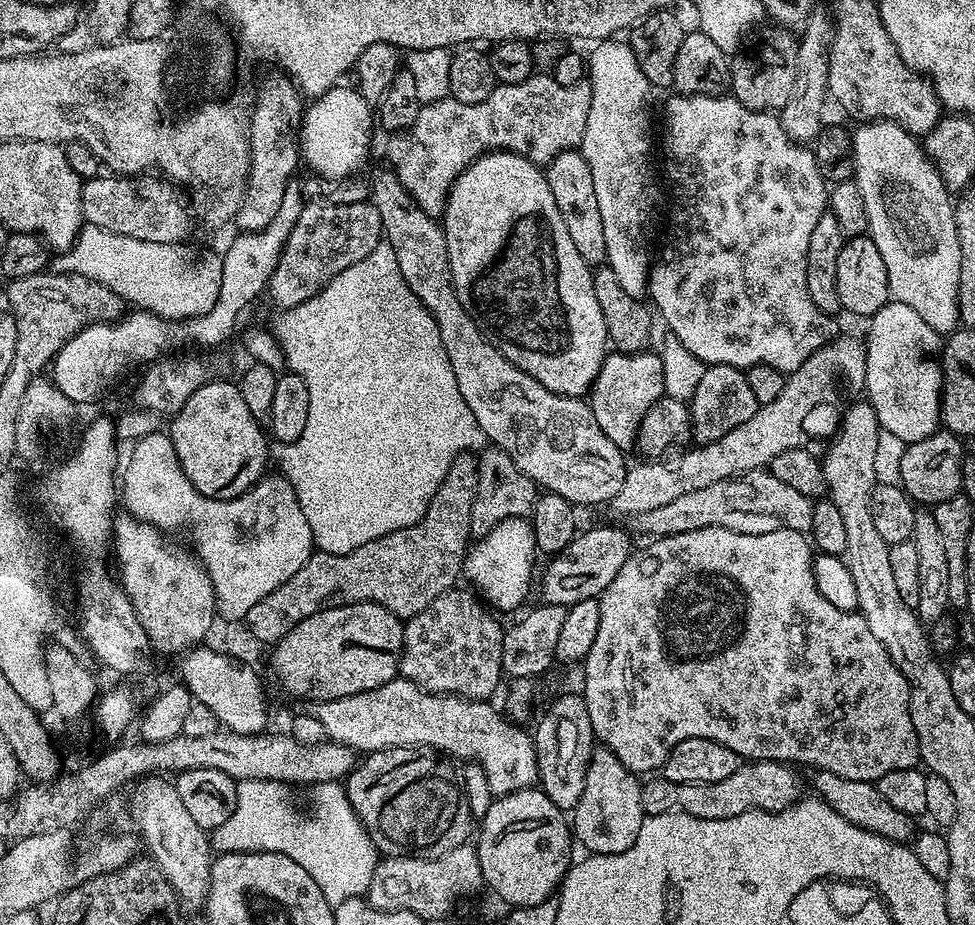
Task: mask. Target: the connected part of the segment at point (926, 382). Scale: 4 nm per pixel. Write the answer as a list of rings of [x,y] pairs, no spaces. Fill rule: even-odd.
[[[893,300],[880,307],[867,324],[864,390],[869,404],[874,406],[881,429],[897,435],[905,445],[929,437],[941,425],[943,371],[937,360],[942,350],[940,334],[928,326],[916,310]]]

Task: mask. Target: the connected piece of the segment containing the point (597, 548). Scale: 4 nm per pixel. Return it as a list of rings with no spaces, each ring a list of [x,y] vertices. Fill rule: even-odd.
[[[588,528],[577,531],[575,538],[561,552],[555,553],[544,572],[540,592],[545,604],[577,604],[597,599],[614,582],[622,562],[632,555],[632,540],[620,528]]]

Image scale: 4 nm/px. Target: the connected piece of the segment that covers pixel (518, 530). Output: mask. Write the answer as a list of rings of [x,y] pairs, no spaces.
[[[525,517],[504,519],[485,536],[479,537],[464,556],[462,569],[467,578],[480,590],[481,599],[493,609],[514,610],[530,590],[536,543],[531,523]]]

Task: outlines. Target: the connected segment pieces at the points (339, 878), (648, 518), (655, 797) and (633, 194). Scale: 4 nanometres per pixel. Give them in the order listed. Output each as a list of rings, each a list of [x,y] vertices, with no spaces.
[[[236,781],[234,810],[222,826],[211,829],[210,843],[216,854],[226,852],[277,852],[292,858],[318,882],[318,890],[333,906],[367,893],[378,863],[378,853],[364,823],[350,806],[343,783],[326,782],[311,789],[312,813],[303,816],[292,801],[293,789],[282,781]]]
[[[756,468],[753,472],[714,482],[714,486],[682,494],[682,498],[674,498],[674,502],[658,506],[658,510],[642,512],[638,523],[652,538],[686,534],[690,530],[703,528],[725,528],[738,534],[770,534],[770,530],[785,528],[808,534],[812,530],[813,503],[813,497],[798,494],[794,486],[786,486],[786,482],[774,478],[772,472]]]
[[[753,760],[742,762],[730,778],[722,782],[705,784],[683,784],[663,778],[652,780],[641,787],[642,806],[649,816],[667,812],[685,812],[694,818],[713,820],[714,818],[734,818],[753,810],[761,812],[781,812],[801,799],[800,780],[795,767],[782,764],[778,760]]]
[[[609,38],[592,52],[586,60],[586,79],[592,85],[592,97],[590,98],[590,114],[586,118],[586,134],[582,134],[582,142],[579,151],[583,152],[586,162],[590,166],[590,174],[594,178],[594,195],[598,197],[598,211],[602,213],[602,231],[606,237],[606,266],[614,270],[614,275],[618,277],[618,282],[626,290],[626,294],[640,298],[648,291],[648,274],[650,271],[650,256],[648,260],[648,227],[652,224],[652,211],[656,208],[656,172],[652,169],[652,112],[648,109],[648,92],[650,85],[646,74],[638,66],[634,58],[631,47],[627,43],[615,44],[615,39]]]

